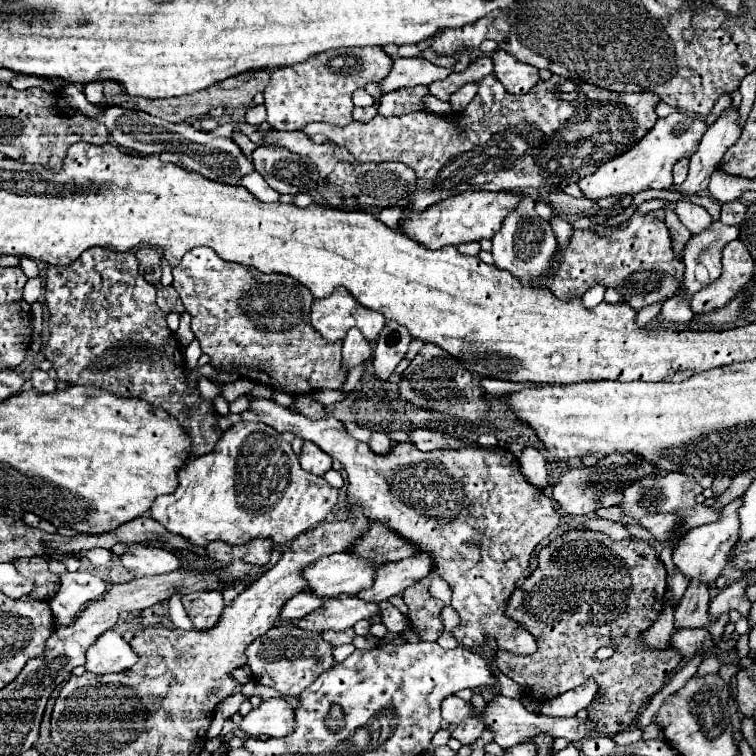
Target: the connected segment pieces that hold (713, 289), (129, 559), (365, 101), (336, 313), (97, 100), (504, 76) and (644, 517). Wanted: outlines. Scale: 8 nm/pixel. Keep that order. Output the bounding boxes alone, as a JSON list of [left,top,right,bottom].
[[691,240,755,314],[119,544,179,576],[353,88,375,108],[311,288,385,342],[83,82,109,108],[491,50,539,94],[619,472,719,542]]

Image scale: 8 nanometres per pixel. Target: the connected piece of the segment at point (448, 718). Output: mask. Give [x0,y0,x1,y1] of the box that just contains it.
[441,696,473,724]

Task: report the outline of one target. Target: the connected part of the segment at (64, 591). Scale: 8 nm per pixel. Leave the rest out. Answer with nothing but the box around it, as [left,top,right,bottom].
[49,572,105,626]

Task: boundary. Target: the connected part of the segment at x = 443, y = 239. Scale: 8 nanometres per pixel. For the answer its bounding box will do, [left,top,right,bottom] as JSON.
[399,192,519,250]

